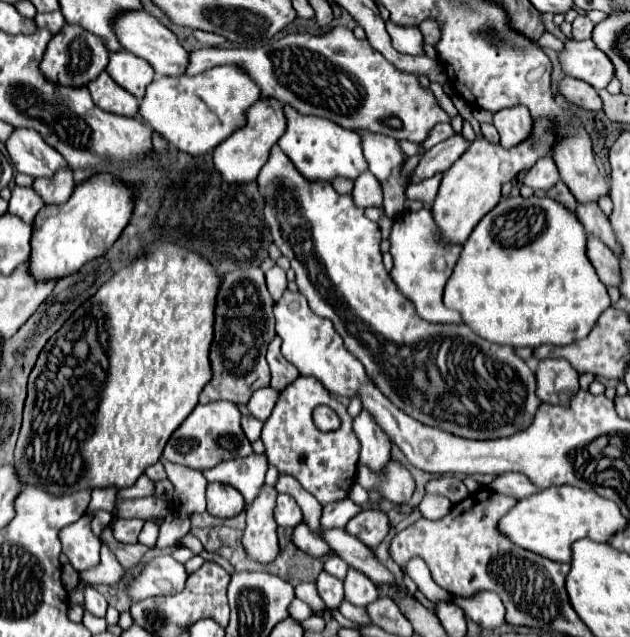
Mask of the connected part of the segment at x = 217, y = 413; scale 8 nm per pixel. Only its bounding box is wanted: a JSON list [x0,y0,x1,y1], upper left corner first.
[164,401,252,469]

